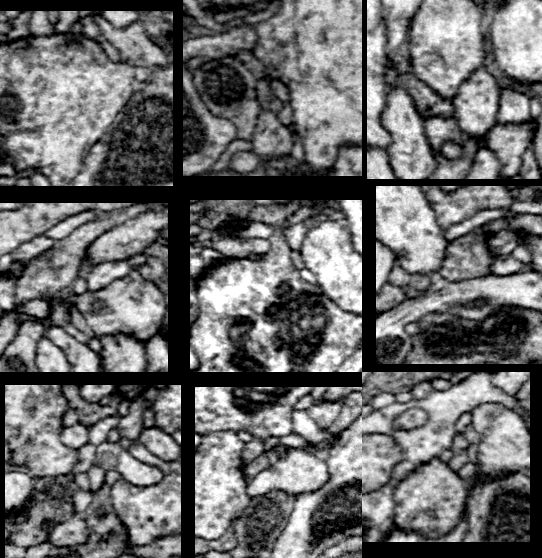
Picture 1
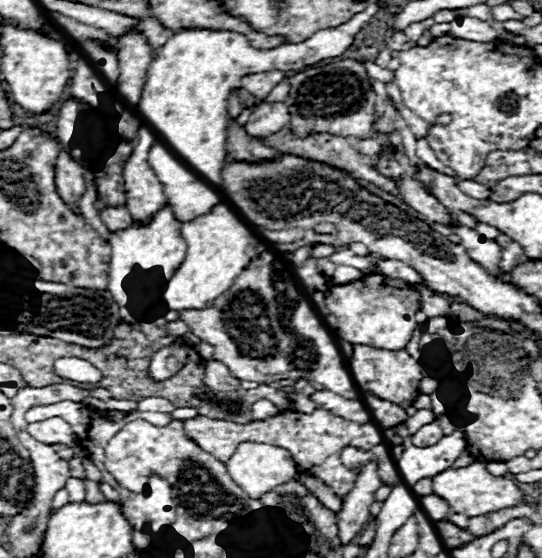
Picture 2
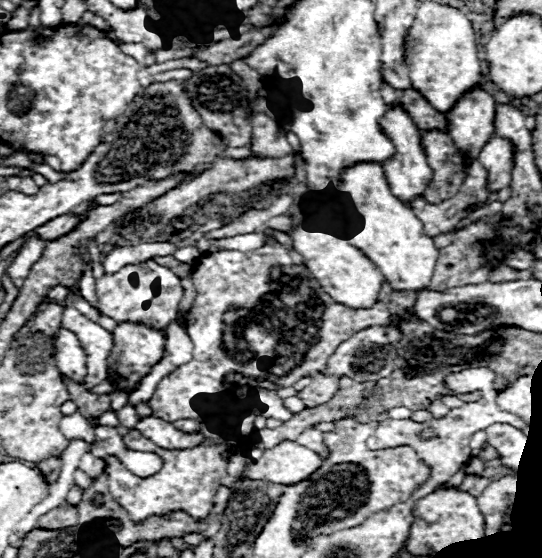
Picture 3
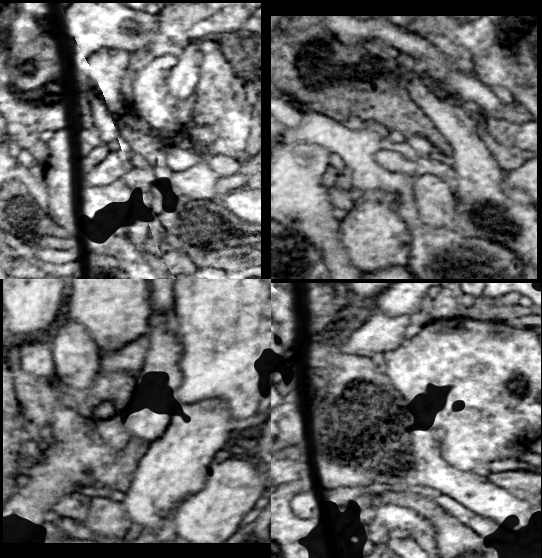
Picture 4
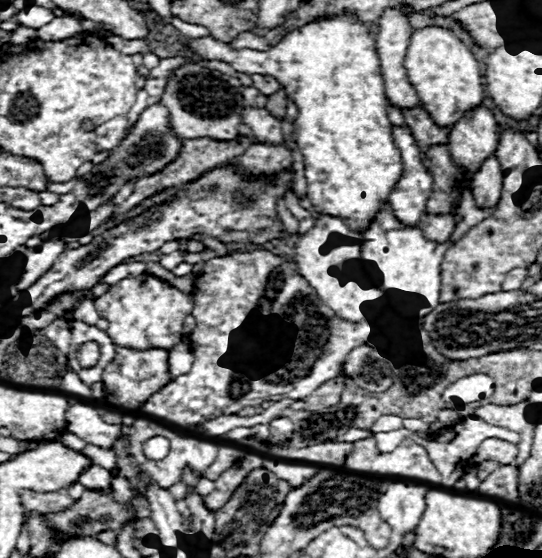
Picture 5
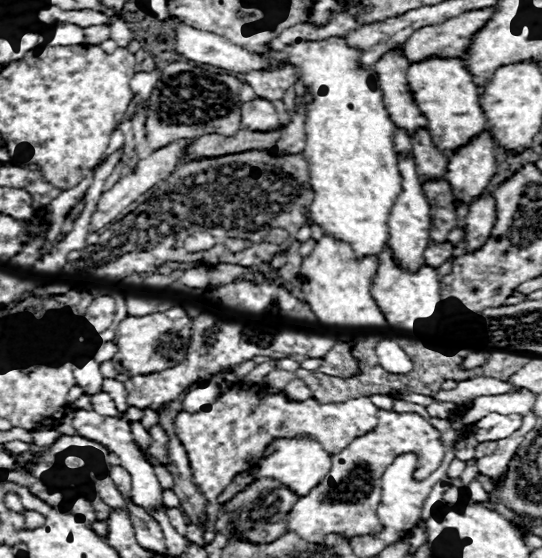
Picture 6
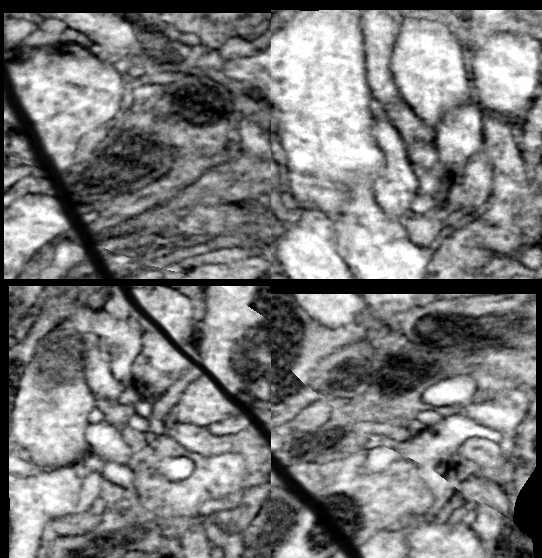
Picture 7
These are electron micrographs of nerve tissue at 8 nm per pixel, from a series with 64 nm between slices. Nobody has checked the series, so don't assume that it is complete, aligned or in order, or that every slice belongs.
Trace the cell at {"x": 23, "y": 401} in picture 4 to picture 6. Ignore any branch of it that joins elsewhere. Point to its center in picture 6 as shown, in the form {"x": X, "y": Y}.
{"x": 482, "y": 212}

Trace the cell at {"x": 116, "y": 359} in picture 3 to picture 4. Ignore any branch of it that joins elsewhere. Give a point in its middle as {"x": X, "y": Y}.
{"x": 103, "y": 69}

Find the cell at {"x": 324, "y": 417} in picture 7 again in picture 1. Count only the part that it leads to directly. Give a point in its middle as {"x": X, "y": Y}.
{"x": 325, "y": 413}

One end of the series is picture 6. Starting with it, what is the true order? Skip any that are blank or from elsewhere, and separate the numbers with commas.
6, 2, 5, 7, 3, 1, 4

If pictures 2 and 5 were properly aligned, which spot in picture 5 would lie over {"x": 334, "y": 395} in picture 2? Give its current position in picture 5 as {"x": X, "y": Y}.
{"x": 214, "y": 419}

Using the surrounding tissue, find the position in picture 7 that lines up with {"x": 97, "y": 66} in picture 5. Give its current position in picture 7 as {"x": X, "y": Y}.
{"x": 80, "y": 76}

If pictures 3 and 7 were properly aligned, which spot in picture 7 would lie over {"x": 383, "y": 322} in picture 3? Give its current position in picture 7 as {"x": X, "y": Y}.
{"x": 359, "y": 337}

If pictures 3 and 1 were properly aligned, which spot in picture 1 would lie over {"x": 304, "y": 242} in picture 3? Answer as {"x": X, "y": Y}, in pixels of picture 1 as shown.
{"x": 312, "y": 256}

